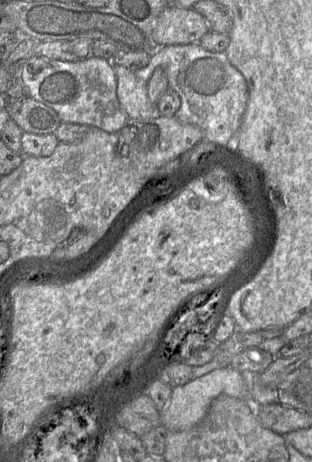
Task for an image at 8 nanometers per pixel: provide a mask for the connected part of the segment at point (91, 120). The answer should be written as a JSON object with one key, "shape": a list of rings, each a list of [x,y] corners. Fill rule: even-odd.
{"shape":[[[34,56],[20,68],[18,76],[28,89],[28,96],[49,106],[63,123],[96,127],[108,133],[119,133],[128,123],[117,98],[117,80],[113,64],[89,56],[77,62],[50,60]]]}

